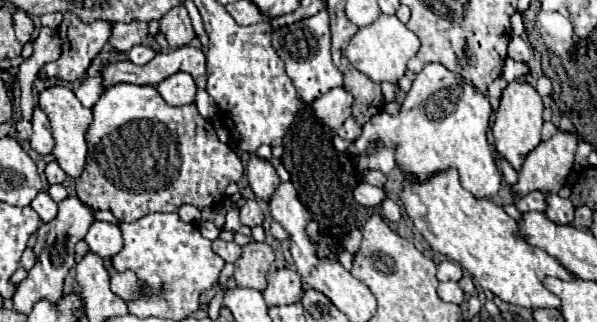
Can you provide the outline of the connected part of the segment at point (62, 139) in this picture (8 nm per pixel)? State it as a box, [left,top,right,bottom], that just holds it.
[38,84,92,178]

